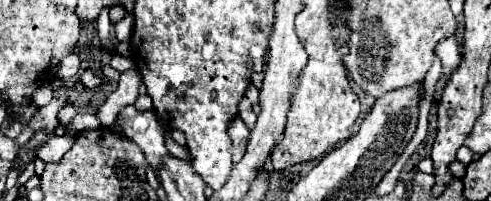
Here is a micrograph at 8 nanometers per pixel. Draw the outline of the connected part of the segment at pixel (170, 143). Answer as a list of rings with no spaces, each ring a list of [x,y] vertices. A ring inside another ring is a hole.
[[[169,131],[165,133],[165,147],[169,147],[169,153],[171,153],[173,157],[177,157],[177,159],[185,159],[185,161],[191,160],[189,151],[187,151],[185,147],[177,145],[177,143],[171,139],[171,133],[169,133]]]

